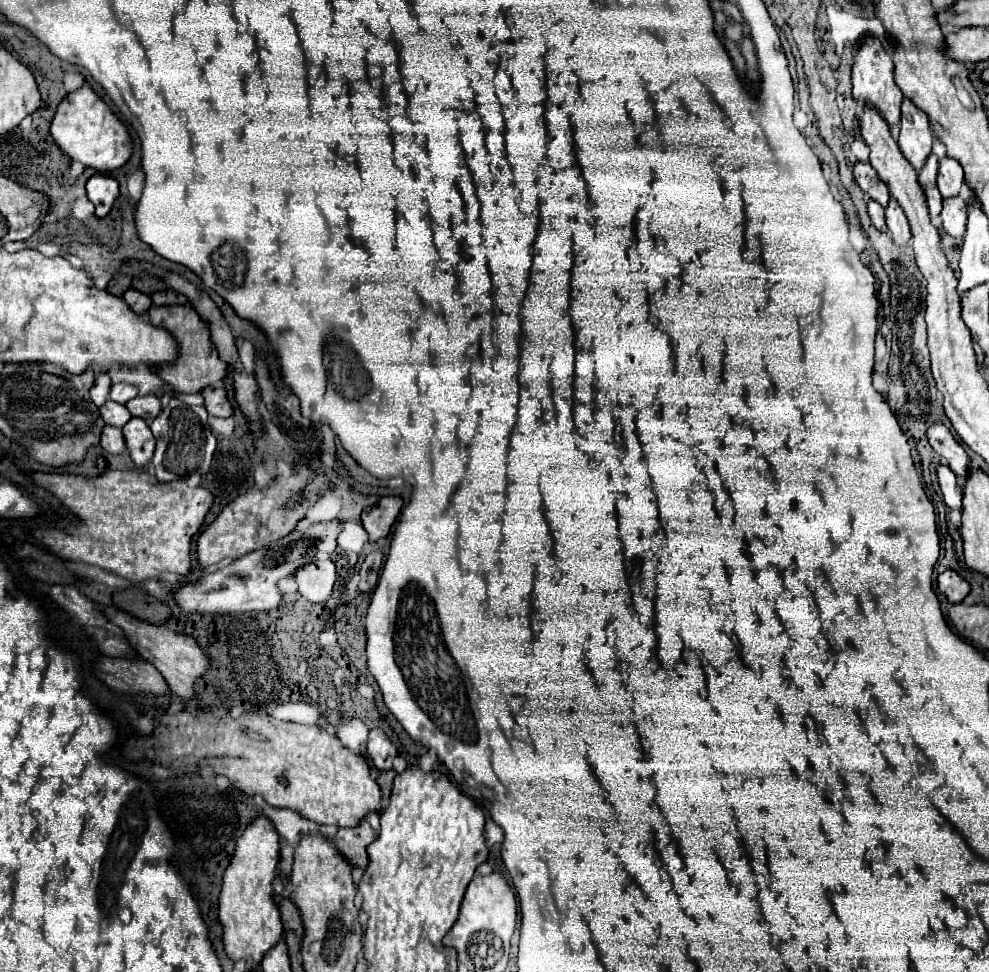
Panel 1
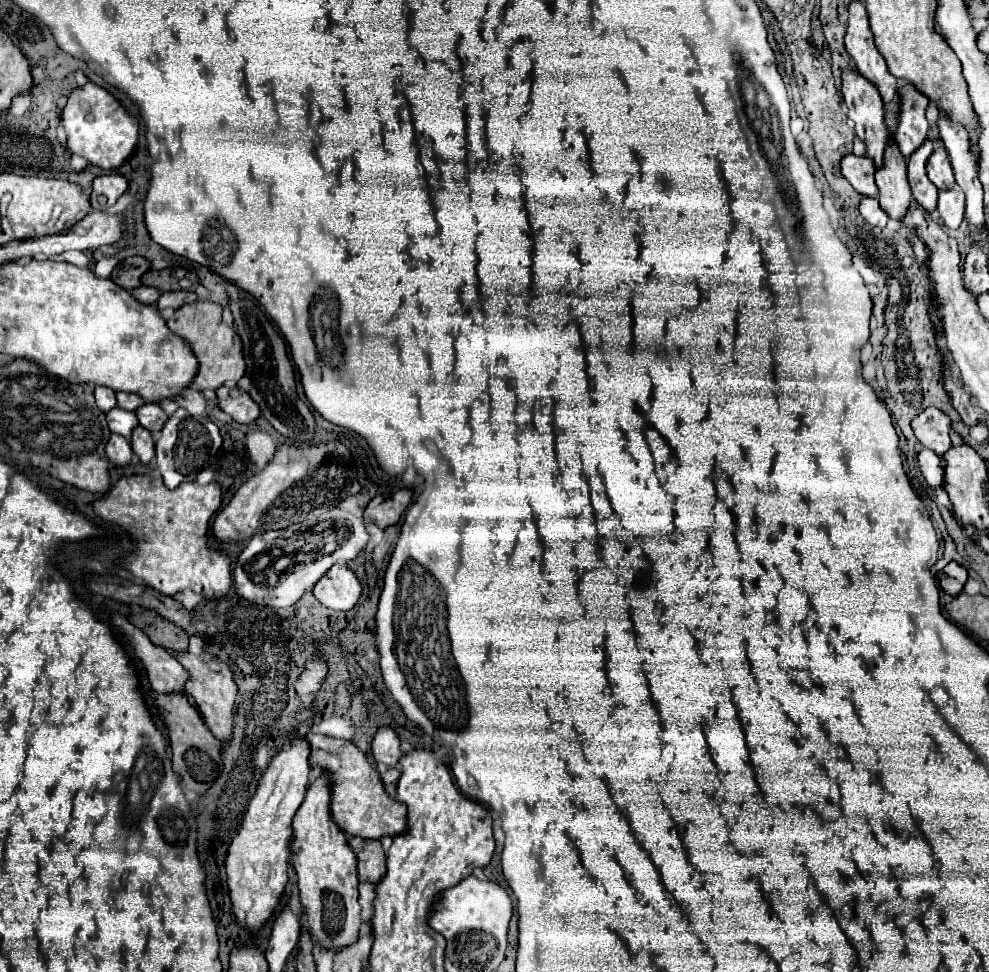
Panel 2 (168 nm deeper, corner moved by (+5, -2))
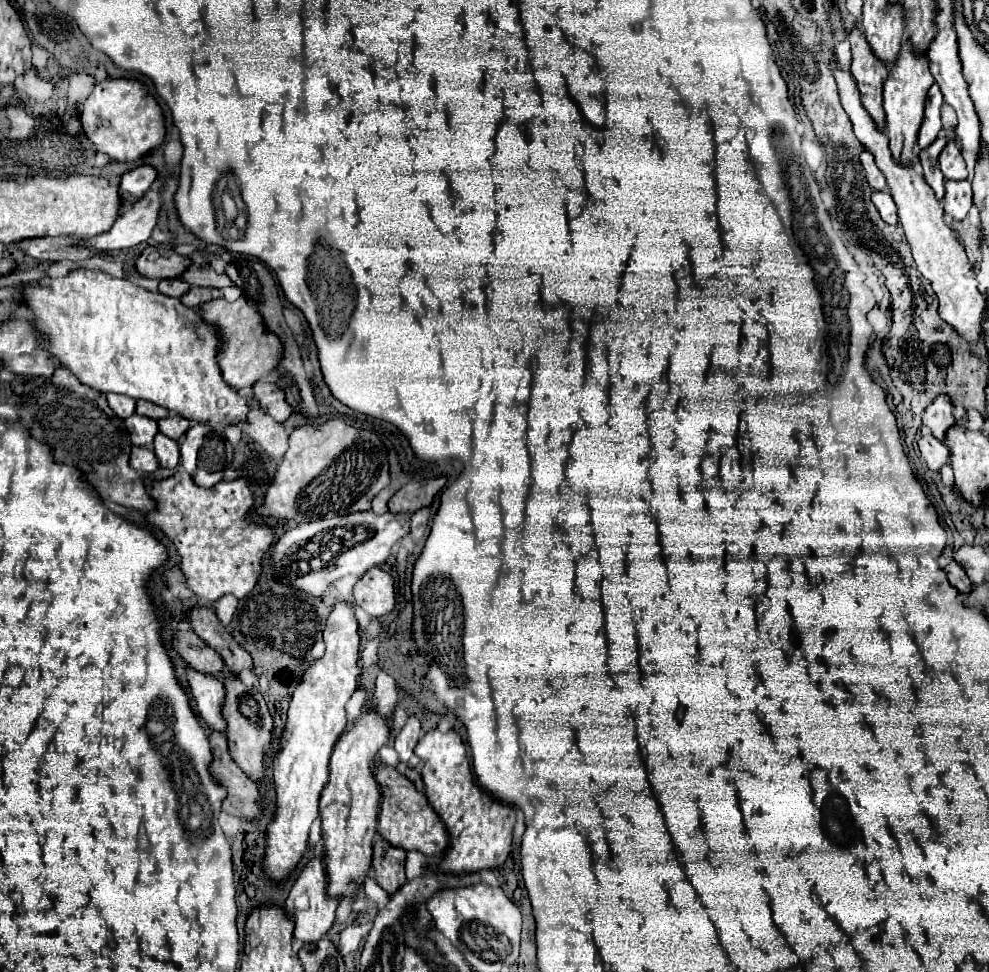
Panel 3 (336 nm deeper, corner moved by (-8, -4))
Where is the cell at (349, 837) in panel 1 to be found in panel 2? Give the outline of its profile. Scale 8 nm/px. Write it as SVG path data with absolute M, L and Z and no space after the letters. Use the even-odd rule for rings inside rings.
M368 839L362 845L362 851L356 851L358 857L358 875L360 881L378 883L384 877L386 871L386 853L380 845L380 841Z

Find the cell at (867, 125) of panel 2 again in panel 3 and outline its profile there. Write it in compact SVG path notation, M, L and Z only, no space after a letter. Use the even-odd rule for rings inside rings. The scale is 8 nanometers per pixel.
M853 29L849 33L851 53L853 53L853 77L857 81L857 87L861 91L861 103L867 109L867 113L873 117L877 129L885 131L885 111L883 111L883 85L889 77L887 67L873 55L869 43L861 35L859 29Z

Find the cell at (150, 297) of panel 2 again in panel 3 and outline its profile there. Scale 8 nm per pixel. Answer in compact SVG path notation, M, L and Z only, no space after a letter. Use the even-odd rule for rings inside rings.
M165 279L159 283L159 293L169 295L169 297L181 297L183 293L187 293L189 285L179 281L179 279Z

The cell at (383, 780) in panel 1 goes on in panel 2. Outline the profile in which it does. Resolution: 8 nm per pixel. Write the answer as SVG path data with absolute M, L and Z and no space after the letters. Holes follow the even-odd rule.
M388 769L386 773L382 773L382 781L384 781L384 787L390 795L396 795L396 783L400 779L400 769Z

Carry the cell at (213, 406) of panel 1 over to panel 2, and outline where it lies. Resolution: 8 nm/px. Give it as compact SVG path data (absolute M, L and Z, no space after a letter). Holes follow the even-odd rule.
M220 387L218 391L220 409L230 413L236 423L252 423L260 415L260 407L252 401L252 397L240 387Z

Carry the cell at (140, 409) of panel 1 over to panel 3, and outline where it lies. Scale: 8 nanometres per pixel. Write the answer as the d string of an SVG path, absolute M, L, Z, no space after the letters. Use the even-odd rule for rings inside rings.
M169 415L169 417L165 417L165 419L159 419L157 421L157 425L159 425L159 431L163 433L163 435L167 435L167 437L171 437L171 439L181 439L181 435L189 429L189 425L191 425L191 421L189 419L185 419L185 417L181 417L181 415Z

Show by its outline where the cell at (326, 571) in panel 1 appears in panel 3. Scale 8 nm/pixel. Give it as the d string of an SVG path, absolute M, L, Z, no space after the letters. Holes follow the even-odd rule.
M379 567L369 569L353 587L357 607L367 611L371 617L387 615L395 605L393 579Z

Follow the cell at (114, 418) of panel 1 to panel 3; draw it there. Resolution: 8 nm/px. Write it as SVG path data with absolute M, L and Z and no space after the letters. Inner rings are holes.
M133 413L131 417L125 419L125 425L129 429L133 445L143 445L143 447L153 445L153 437L157 435L157 421Z

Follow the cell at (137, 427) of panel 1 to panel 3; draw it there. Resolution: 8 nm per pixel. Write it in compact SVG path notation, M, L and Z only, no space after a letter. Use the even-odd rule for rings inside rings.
M157 433L155 443L153 443L153 451L157 455L157 461L161 467L165 469L175 469L179 463L179 443L165 437L163 433Z

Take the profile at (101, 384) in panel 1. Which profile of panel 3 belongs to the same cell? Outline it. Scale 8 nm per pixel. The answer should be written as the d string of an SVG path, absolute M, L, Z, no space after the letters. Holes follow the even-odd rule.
M107 393L107 401L111 405L111 409L121 417L129 417L135 411L135 399L125 397L125 395L117 395L117 393Z

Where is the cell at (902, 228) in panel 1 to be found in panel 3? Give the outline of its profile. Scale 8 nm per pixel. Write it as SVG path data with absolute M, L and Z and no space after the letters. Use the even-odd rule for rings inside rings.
M905 39L901 43L901 53L895 65L889 69L889 77L885 81L885 93L883 93L883 107L887 113L887 137L889 137L889 147L893 153L893 159L899 165L911 165L915 159L913 145L917 143L917 133L923 121L923 109L925 109L925 99L929 87L935 83L933 75L929 73L929 59L923 55L915 55L911 51L909 41Z

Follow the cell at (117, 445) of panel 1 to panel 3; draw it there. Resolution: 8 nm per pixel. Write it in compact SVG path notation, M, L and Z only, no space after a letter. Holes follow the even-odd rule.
M133 447L129 465L137 471L143 471L143 473L153 473L159 467L157 457L149 447Z

